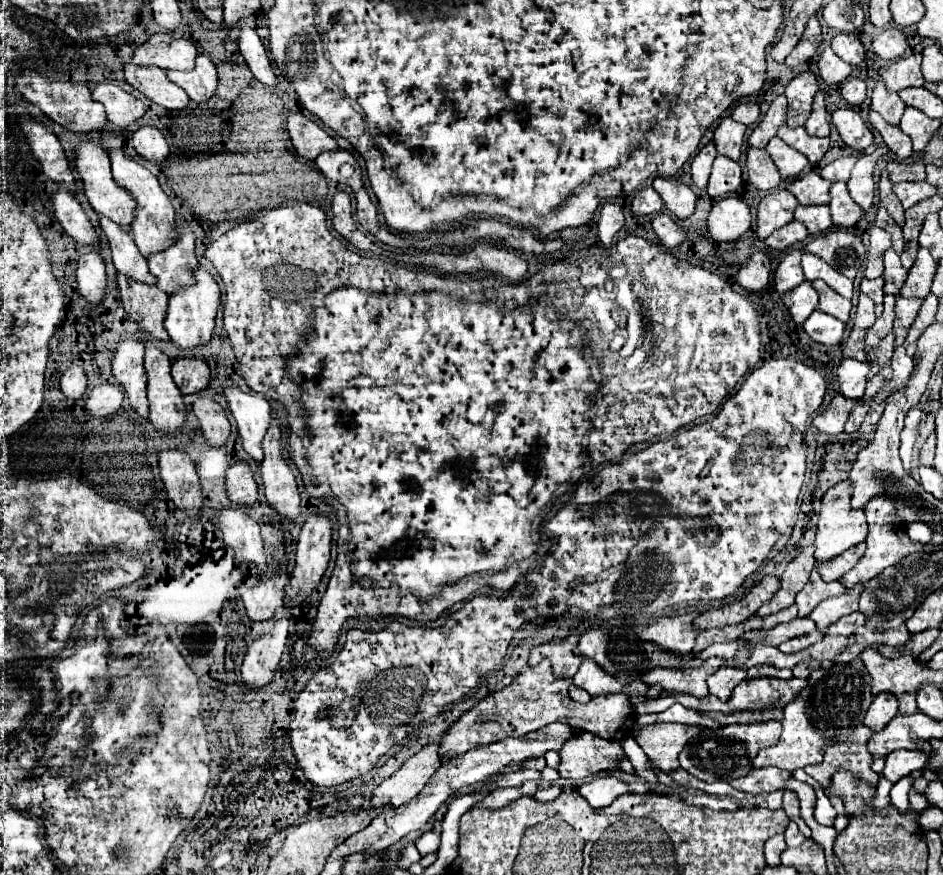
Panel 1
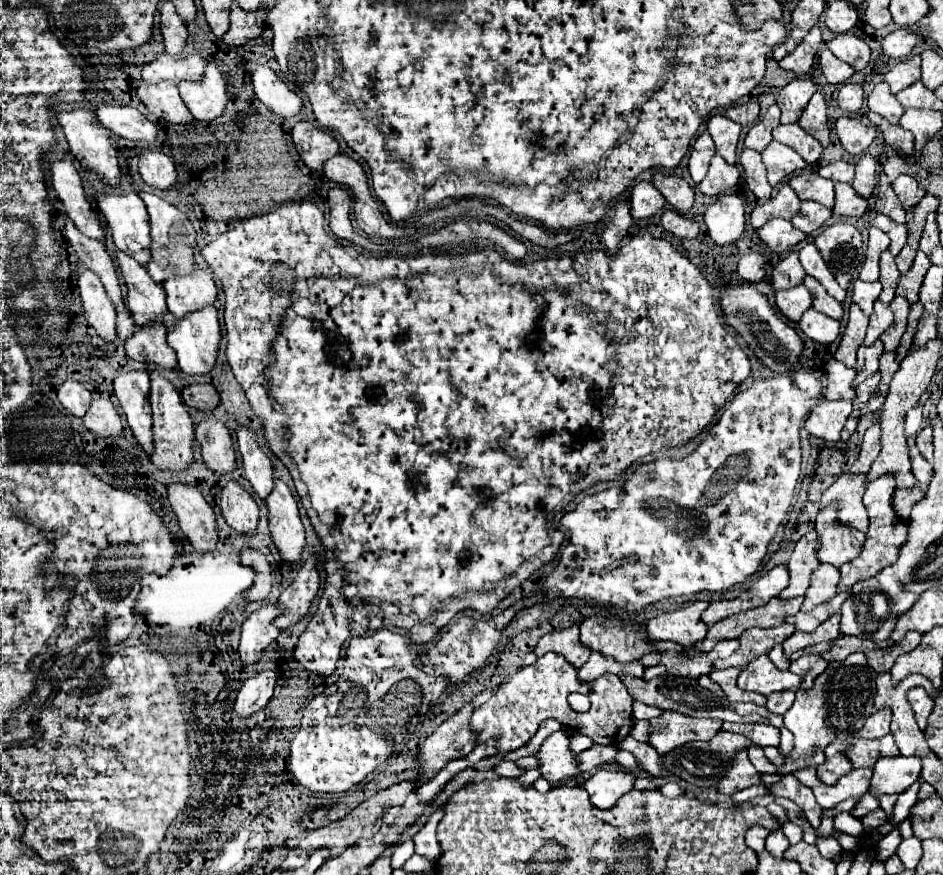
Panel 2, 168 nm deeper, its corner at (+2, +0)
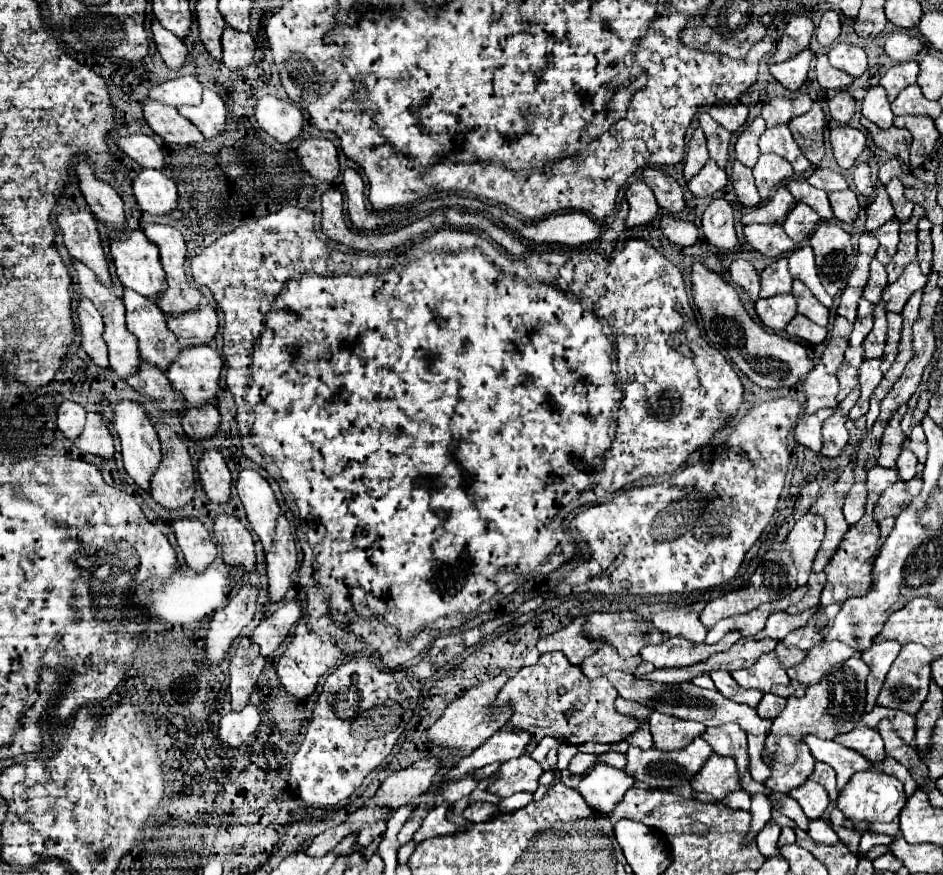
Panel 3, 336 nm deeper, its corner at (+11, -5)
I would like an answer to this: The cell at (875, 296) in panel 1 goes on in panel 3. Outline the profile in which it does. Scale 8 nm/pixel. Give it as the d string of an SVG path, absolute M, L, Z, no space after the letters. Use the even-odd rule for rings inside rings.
M846 287L842 297L840 297L840 305L838 305L838 315L846 317L850 323L856 321L856 309L858 309L858 299L862 297L862 289L852 289Z

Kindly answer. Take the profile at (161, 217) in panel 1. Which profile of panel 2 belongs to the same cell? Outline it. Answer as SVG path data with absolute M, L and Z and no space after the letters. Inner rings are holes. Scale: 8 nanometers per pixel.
M139 192L143 202L147 204L147 212L151 218L151 262L147 264L149 276L157 282L163 284L165 280L173 276L183 276L193 272L193 248L195 248L195 228L189 222L189 218L179 212L175 206L167 204L163 198L147 192Z

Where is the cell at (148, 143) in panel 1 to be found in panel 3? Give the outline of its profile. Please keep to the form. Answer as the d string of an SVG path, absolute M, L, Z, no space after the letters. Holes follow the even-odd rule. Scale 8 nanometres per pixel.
M144 167L134 179L132 189L142 211L148 211L150 215L162 215L176 207L176 183L158 169Z

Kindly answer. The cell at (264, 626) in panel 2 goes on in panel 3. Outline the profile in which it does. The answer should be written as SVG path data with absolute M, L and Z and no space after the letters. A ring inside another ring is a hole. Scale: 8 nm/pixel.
M240 637L232 649L232 661L230 661L228 689L232 697L232 709L238 711L248 703L250 693L264 665L266 665L266 659L260 655L258 645L252 643L250 637Z

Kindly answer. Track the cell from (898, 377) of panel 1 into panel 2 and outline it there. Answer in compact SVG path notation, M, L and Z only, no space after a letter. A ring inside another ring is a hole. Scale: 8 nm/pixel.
M883 352L881 358L879 358L881 382L879 382L879 386L877 386L875 396L885 396L885 394L887 394L889 382L891 382L891 378L893 378L893 374L897 372L897 368L899 368L899 362L895 360L895 352Z

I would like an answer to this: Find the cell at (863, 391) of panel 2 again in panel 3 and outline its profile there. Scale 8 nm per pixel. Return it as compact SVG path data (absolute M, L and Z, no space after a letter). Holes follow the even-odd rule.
M854 389L852 393L846 395L844 401L840 401L836 413L832 417L826 419L824 427L822 427L822 439L824 439L824 447L822 447L822 455L826 457L838 457L840 451L844 449L844 445L848 443L848 429L846 429L846 421L848 421L848 411L856 405L860 397L860 389Z

